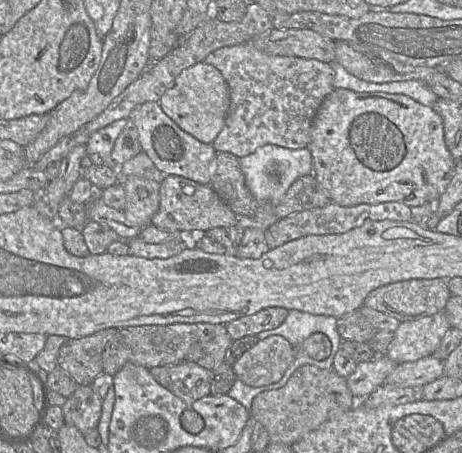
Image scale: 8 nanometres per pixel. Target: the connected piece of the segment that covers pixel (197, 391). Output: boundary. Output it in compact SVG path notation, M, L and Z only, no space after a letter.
M194 362L152 367L152 377L187 405L210 394L210 371Z

